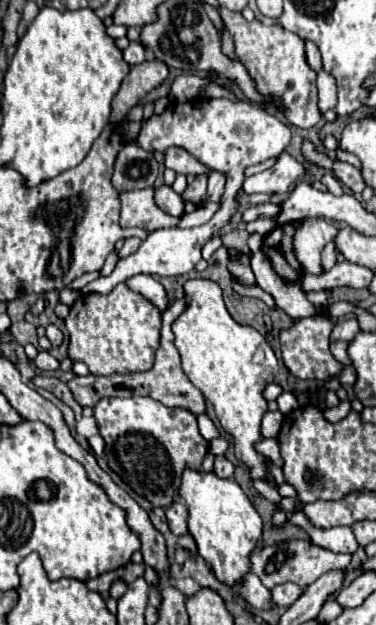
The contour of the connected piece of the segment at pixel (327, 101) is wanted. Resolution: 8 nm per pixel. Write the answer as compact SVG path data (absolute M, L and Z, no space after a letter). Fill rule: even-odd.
M319 71L317 73L317 89L319 89L319 109L323 113L327 109L335 109L335 105L337 105L337 85L335 85L335 79L329 73Z

